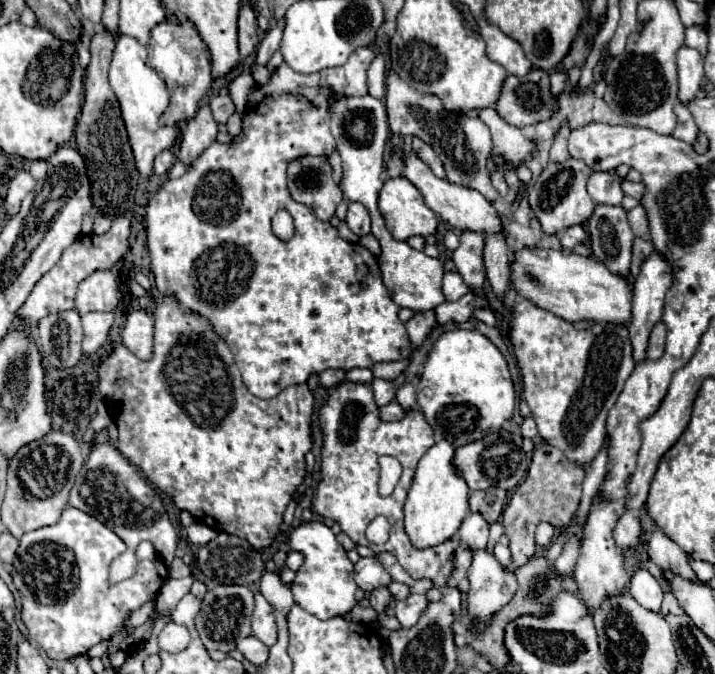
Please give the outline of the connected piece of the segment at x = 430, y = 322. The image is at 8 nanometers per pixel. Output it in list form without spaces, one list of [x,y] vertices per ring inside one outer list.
[[[426,311],[426,313],[416,313],[408,323],[406,323],[406,331],[410,335],[410,343],[412,349],[420,347],[422,341],[426,339],[428,331],[434,327],[436,319],[434,319],[434,311]]]

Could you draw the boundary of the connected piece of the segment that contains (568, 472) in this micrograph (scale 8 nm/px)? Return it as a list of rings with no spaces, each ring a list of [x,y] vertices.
[[[540,443],[534,449],[534,457],[530,463],[530,471],[524,483],[514,489],[510,503],[506,505],[502,513],[502,525],[504,533],[510,537],[510,551],[512,551],[512,567],[506,567],[508,571],[516,571],[518,567],[526,565],[530,557],[534,555],[534,531],[538,523],[546,521],[556,529],[562,529],[570,523],[572,515],[578,509],[580,495],[582,495],[582,481],[584,481],[584,469],[572,467],[564,453],[548,443]]]

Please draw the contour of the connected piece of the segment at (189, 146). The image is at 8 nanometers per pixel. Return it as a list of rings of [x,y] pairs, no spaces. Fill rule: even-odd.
[[[200,107],[192,123],[186,125],[186,131],[180,143],[178,161],[190,167],[216,141],[216,133],[218,133],[218,127],[212,119],[212,113],[208,111],[208,107]]]

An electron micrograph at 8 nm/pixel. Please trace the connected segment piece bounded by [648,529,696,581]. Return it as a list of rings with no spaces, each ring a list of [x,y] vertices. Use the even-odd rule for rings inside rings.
[[[656,529],[648,541],[648,555],[650,559],[660,567],[660,569],[670,569],[684,579],[696,579],[694,571],[688,565],[686,553],[672,541],[668,539],[660,529]]]

